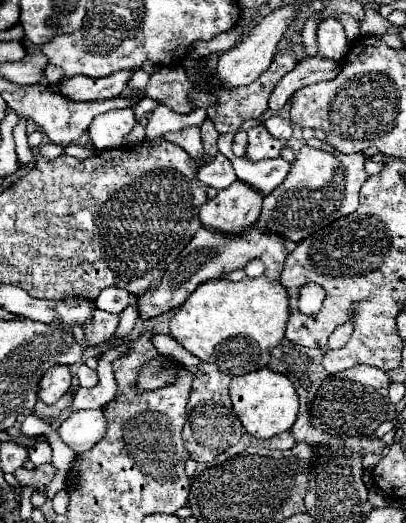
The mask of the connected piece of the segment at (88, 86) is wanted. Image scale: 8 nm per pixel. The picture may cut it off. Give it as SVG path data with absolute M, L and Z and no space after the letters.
M118 71L102 79L90 79L84 75L76 75L76 77L64 79L60 83L60 91L68 99L82 99L82 101L112 99L114 95L120 95L126 89L128 81L132 79L132 73L134 71Z

